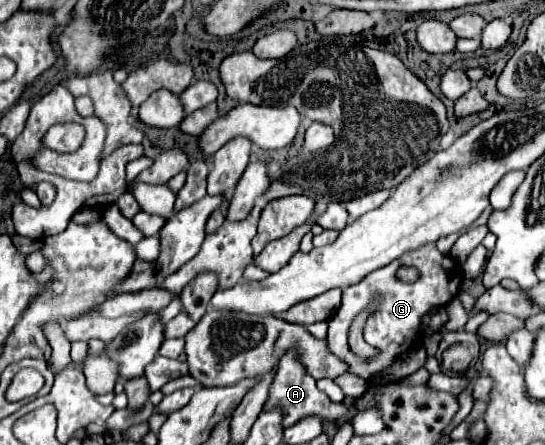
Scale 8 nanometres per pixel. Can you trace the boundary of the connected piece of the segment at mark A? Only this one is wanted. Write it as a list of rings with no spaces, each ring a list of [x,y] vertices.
[[[282,359],[282,363],[278,363],[274,381],[268,391],[268,401],[264,403],[262,411],[270,411],[270,409],[282,411],[284,429],[290,427],[292,423],[300,421],[304,415],[320,415],[322,419],[328,419],[328,421],[344,421],[346,413],[348,413],[348,409],[342,403],[330,401],[328,395],[322,395],[322,391],[316,389],[316,381],[310,375],[306,375],[306,371],[302,371],[302,367],[298,367],[296,359]]]

